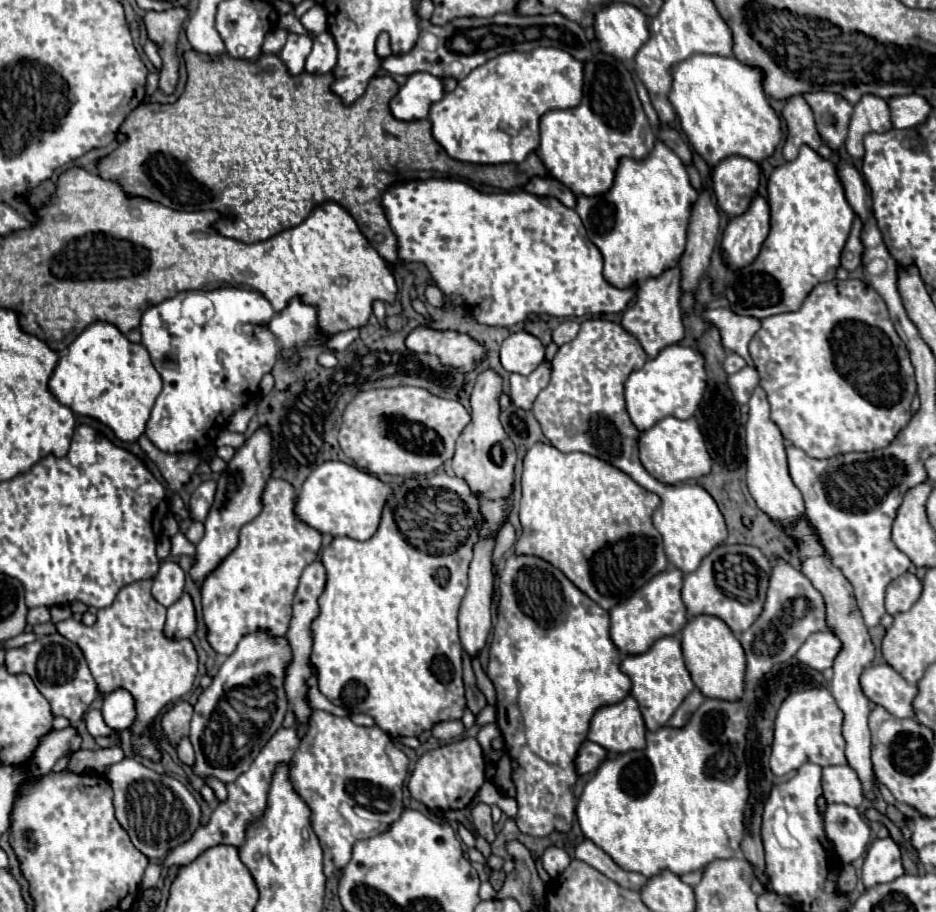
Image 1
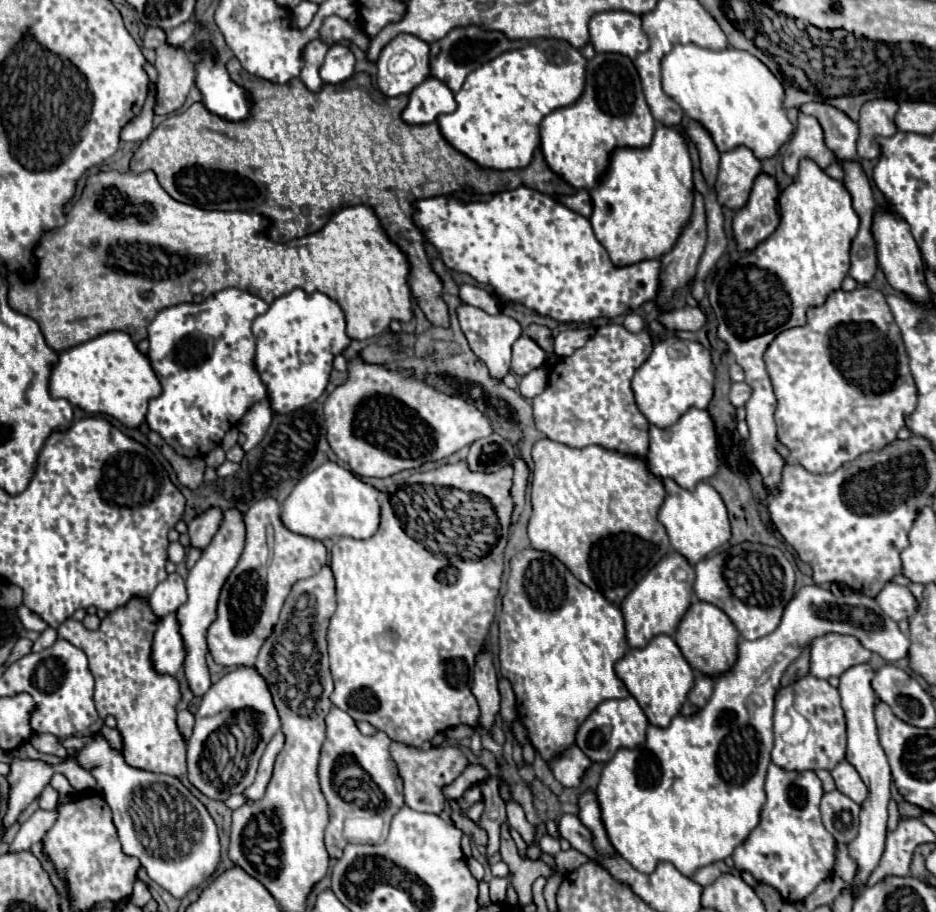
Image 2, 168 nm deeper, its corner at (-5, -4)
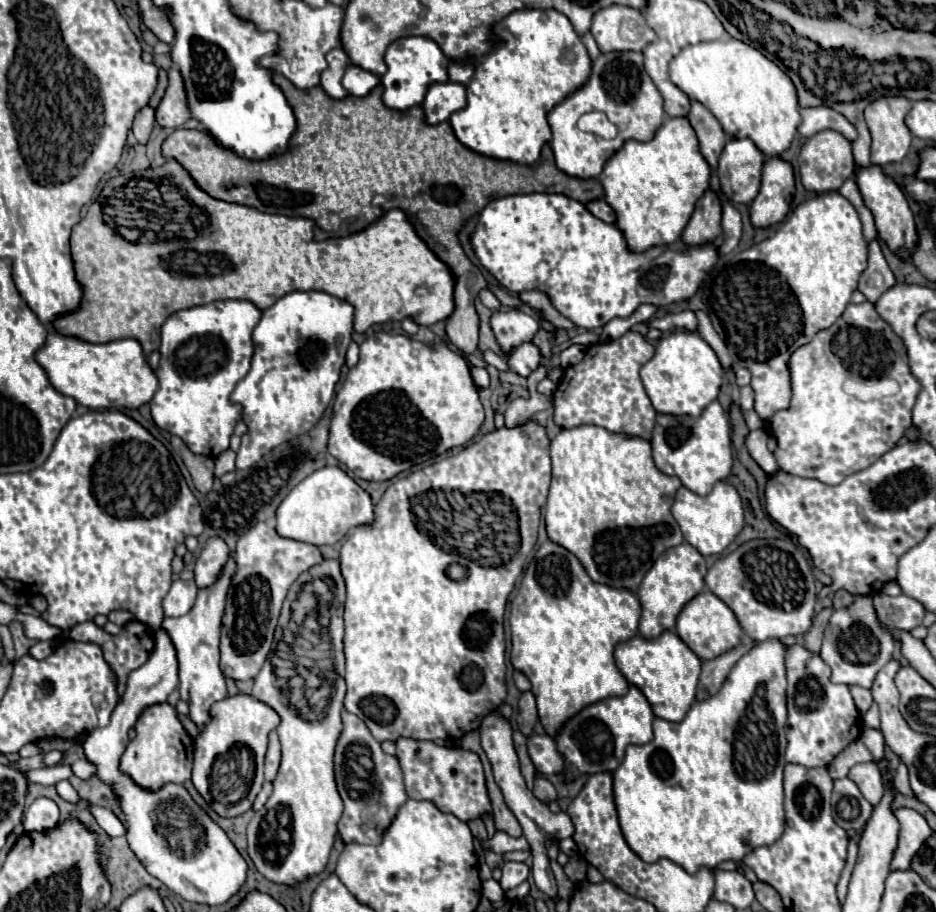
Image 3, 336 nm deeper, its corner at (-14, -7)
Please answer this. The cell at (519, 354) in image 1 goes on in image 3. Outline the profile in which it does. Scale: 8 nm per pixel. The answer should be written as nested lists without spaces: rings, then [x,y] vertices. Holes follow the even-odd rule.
[[[522,343],[520,347],[514,347],[508,355],[504,355],[508,369],[518,373],[520,377],[528,377],[538,365],[540,365],[540,351],[534,343]]]

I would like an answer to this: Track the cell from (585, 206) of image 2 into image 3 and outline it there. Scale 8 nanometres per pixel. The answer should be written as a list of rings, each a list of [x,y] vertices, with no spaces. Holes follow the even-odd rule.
[[[604,199],[590,201],[590,203],[586,203],[586,207],[588,207],[588,211],[590,211],[592,215],[596,215],[598,219],[602,219],[602,221],[606,221],[606,223],[616,223],[616,213],[614,213],[614,209],[612,209]]]

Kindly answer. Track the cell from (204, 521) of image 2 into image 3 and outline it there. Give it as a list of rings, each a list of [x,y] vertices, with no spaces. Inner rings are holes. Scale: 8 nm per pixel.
[[[208,539],[196,565],[194,565],[194,581],[196,581],[196,587],[198,589],[208,589],[212,587],[220,573],[222,573],[222,567],[226,565],[228,561],[228,545],[222,541],[222,539]]]

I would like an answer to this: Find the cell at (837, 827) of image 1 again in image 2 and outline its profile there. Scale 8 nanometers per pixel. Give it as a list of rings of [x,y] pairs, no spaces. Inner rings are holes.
[[[837,790],[823,794],[821,816],[827,832],[831,832],[837,842],[849,844],[855,840],[855,832],[859,830],[859,806],[851,798]]]

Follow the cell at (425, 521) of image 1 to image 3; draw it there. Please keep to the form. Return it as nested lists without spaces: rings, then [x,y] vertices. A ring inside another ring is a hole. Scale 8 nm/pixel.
[[[526,421],[516,427],[494,429],[492,433],[482,435],[472,445],[464,447],[456,455],[450,455],[434,465],[418,469],[396,483],[392,483],[382,499],[374,505],[374,521],[370,525],[360,525],[350,529],[348,539],[340,551],[340,567],[346,579],[346,607],[344,607],[344,653],[346,653],[346,683],[348,693],[344,699],[344,707],[358,715],[370,729],[370,733],[382,741],[396,741],[400,737],[410,739],[450,739],[462,737],[468,731],[480,727],[480,717],[484,719],[488,713],[496,711],[508,695],[506,687],[506,641],[504,641],[504,609],[508,595],[512,593],[516,579],[522,573],[524,561],[538,539],[538,523],[540,523],[540,503],[546,503],[548,487],[550,487],[550,453],[548,453],[550,437],[546,427],[536,421]]]

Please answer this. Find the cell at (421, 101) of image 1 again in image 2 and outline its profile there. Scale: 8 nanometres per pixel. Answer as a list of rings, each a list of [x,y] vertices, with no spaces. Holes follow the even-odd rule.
[[[437,78],[423,80],[409,94],[409,104],[403,110],[403,120],[407,124],[429,124],[435,122],[437,116],[455,112],[457,102],[453,92]]]

